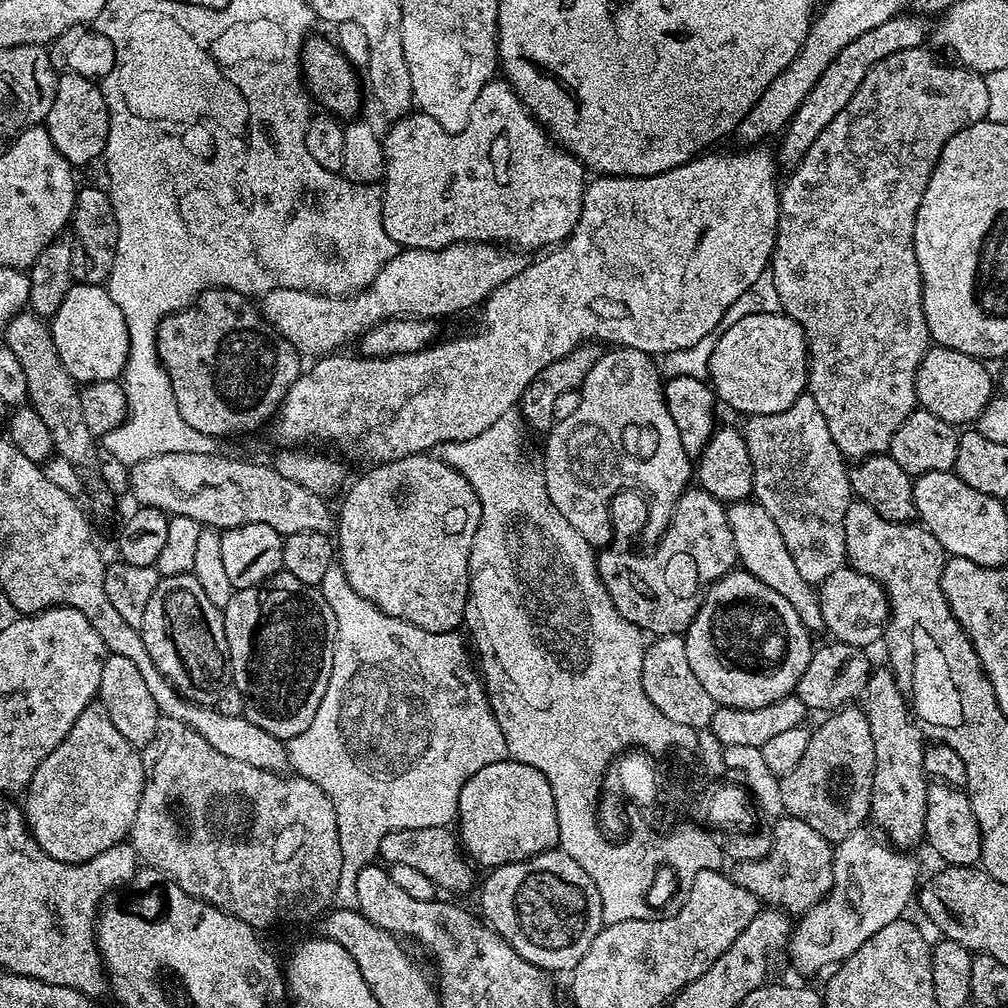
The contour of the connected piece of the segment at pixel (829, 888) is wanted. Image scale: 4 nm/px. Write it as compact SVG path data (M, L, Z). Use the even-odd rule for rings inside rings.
M780 818L775 824L772 853L761 860L748 860L738 865L734 879L765 905L783 906L800 914L833 891L834 848L825 836L814 830L814 826L806 826L806 822L795 818Z

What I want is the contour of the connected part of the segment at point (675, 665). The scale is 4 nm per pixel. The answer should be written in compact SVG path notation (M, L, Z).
M683 635L658 636L645 647L642 686L646 690L646 698L650 698L650 702L654 702L654 706L658 706L658 710L662 710L662 714L666 714L670 722L693 730L711 729L718 705L694 675L690 661L686 658L686 642Z

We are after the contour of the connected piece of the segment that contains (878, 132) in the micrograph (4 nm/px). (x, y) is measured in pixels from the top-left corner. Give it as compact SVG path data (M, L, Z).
M921 46L890 54L871 68L866 78L862 78L862 86L854 90L854 98L850 98L850 102L846 102L834 122L830 122L830 126L826 126L826 130L822 130L822 134L814 138L814 146L806 150L798 167L791 169L789 176L792 177L789 178L788 185L783 185L780 195L780 229L776 232L776 248L772 252L770 275L774 278L774 286L778 290L783 315L797 320L808 338L810 363L807 391L814 398L814 402L818 402L818 410L822 410L826 426L830 426L830 434L838 450L852 462L865 460L867 456L887 453L898 426L906 422L911 412L917 411L916 375L930 347L930 337L924 313L924 283L914 248L916 215L918 208L922 206L922 196L926 194L926 186L934 174L946 142L950 142L950 138L954 138L958 130L966 130L966 126L985 119L990 106L989 91L981 73L963 66L951 68L948 64L936 64L935 58L926 49L927 47Z

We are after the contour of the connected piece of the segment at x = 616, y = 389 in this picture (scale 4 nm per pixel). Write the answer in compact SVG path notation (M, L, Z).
M616 346L608 351L605 351L603 355L601 355L600 361L593 366L590 370L590 374L586 374L583 384L581 384L578 389L580 401L577 402L576 409L574 409L569 416L561 415L559 419L553 423L546 436L548 445L544 448L544 472L542 471L542 482L546 486L550 502L554 502L554 506L560 511L562 518L566 518L566 522L570 522L570 526L574 526L574 530L578 530L578 534L582 534L582 538L586 538L586 542L590 546L597 546L596 544L604 546L613 539L614 533L612 530L612 514L610 509L612 507L613 498L621 495L622 490L636 490L632 488L640 487L642 491L649 492L658 503L672 506L675 505L676 501L680 499L680 495L689 487L690 481L694 476L693 457L689 456L688 451L682 446L682 438L678 438L678 426L674 426L674 418L670 416L670 410L666 408L666 402L664 401L664 384L662 383L662 379L660 380L662 372L658 367L657 361L653 359L649 353L643 352L642 350L634 350L633 348Z

